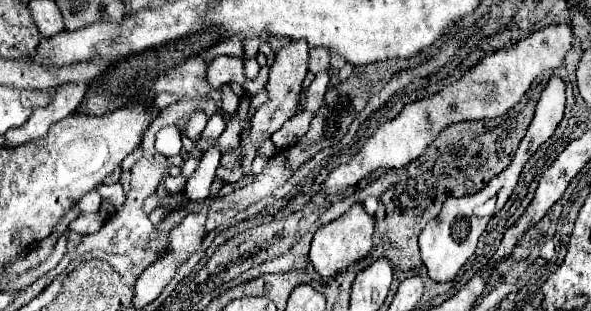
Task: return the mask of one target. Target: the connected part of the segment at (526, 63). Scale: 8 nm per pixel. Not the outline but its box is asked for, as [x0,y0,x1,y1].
[323,24,573,194]

